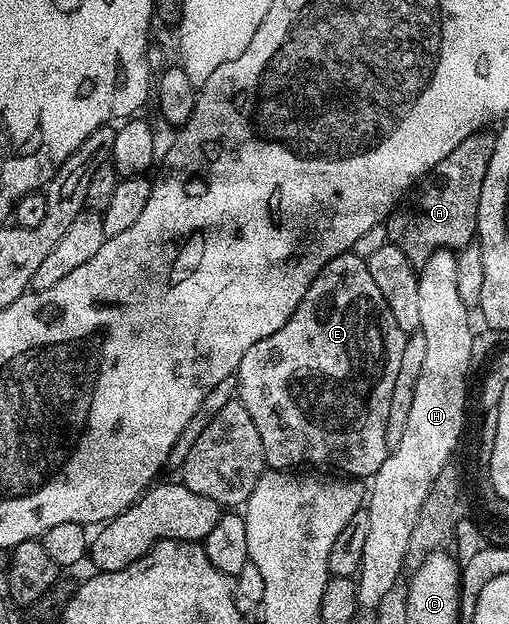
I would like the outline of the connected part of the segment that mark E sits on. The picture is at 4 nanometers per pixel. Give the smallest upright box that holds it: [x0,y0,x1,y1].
[237,250,408,478]

